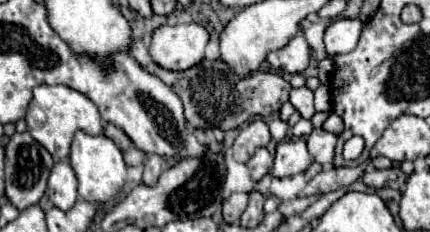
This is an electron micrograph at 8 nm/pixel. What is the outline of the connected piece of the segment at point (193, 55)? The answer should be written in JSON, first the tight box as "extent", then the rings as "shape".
{"extent":[152,23,208,71],"shape":[[[198,23],[162,25],[152,35],[152,59],[170,71],[186,71],[204,59],[208,31]]]}

